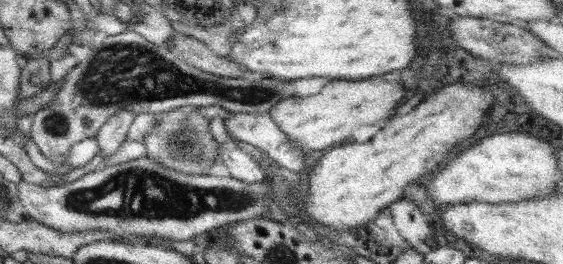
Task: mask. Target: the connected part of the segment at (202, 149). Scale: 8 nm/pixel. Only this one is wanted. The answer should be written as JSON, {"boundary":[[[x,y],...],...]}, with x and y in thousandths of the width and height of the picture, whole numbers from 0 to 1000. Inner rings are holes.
{"boundary":[[[341,398],[277,432],[277,443],[279,473],[256,519],[258,591],[313,652],[371,663],[373,636],[387,614],[391,549],[371,489],[371,451]]]}

